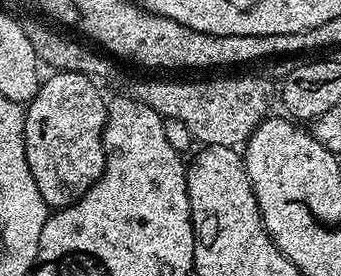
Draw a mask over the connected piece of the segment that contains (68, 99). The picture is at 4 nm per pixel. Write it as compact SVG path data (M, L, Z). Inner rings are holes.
M61 69L42 82L41 87L35 93L35 97L25 107L25 152L27 153L27 165L31 169L31 177L35 177L35 185L39 185L39 193L43 193L43 201L50 209L60 209L69 207L76 203L81 196L87 193L87 189L91 189L91 185L95 185L95 181L103 173L105 168L105 146L103 145L103 133L105 132L105 109L107 106L106 96L101 96L101 91L96 82L88 75L82 75L79 71L71 71Z

